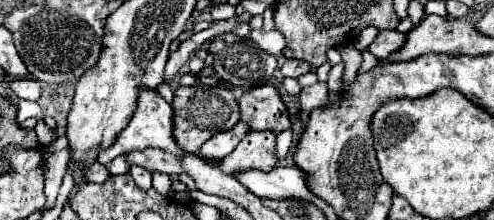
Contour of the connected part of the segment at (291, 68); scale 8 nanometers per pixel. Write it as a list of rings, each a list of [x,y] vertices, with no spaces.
[[[289,58],[285,64],[283,64],[283,68],[281,68],[281,72],[283,72],[283,76],[289,76],[289,78],[299,78],[301,74],[307,74],[307,72],[311,72],[311,64],[309,62],[303,62],[303,60],[295,60],[295,58]]]

